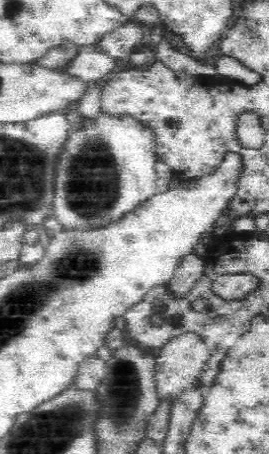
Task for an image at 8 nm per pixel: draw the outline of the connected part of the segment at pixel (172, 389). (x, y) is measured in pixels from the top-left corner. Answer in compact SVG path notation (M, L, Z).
M185 332L169 339L156 351L156 379L159 396L163 398L175 398L181 392L191 387L196 378L203 372L212 347L203 336L197 332Z

